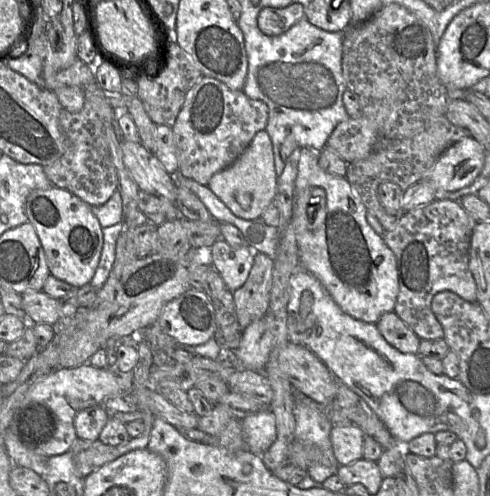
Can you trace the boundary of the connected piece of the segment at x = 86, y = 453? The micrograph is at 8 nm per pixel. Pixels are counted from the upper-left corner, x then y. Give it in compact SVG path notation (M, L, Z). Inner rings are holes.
M143 412L145 420L145 430L135 438L131 438L126 443L118 446L110 446L100 440L85 440L77 438L71 449L71 456L76 470L80 476L86 478L92 472L98 470L103 465L110 463L120 456L139 449L147 449L149 434L153 422L153 415L150 412Z

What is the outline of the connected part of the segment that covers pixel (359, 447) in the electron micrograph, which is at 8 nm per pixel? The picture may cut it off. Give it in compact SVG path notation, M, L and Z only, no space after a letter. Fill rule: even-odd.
M356 425L332 428L332 451L339 465L348 465L363 458L364 437L363 430Z

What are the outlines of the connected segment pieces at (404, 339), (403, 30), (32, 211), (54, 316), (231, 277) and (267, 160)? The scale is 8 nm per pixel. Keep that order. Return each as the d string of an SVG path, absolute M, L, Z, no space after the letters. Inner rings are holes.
M394 312L383 314L376 326L385 340L404 354L418 354L421 339Z
M400 4L383 6L364 22L344 30L342 74L348 90L359 97L362 115L339 123L329 136L326 146L348 163L345 178L354 187L368 211L389 231L395 227L401 214L386 212L378 198L379 185L392 182L405 191L426 176L449 146L462 138L470 137L470 133L465 128L453 125L446 118L445 112L452 100L449 90L438 75L433 37L425 24Z
M53 186L32 191L26 199L25 213L39 237L50 275L76 288L89 284L99 264L103 248L103 228L92 212L92 206L69 191Z
M43 291L22 294L23 308L30 323L55 325L62 319L62 301L52 298Z
M219 238L210 247L211 266L221 275L230 291L239 289L246 282L257 253L249 245L232 247Z
M265 130L256 133L250 145L229 167L214 174L208 187L234 215L246 220L260 218L265 208L275 199L278 175L275 170L273 145Z

